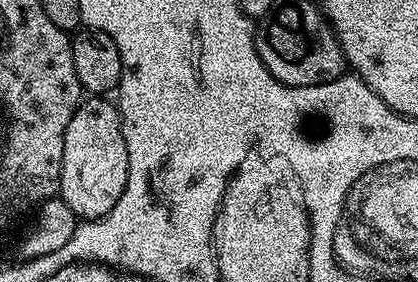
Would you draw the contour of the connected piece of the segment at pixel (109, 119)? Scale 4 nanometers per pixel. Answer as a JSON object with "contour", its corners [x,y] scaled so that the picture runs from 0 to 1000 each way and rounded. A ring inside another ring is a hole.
{"contour":[[[244,337],[208,340],[172,408],[163,465],[153,465],[153,564],[139,667],[146,706],[194,780],[225,784],[278,734],[278,706],[297,691],[304,635],[306,521],[297,507],[282,376]]]}

